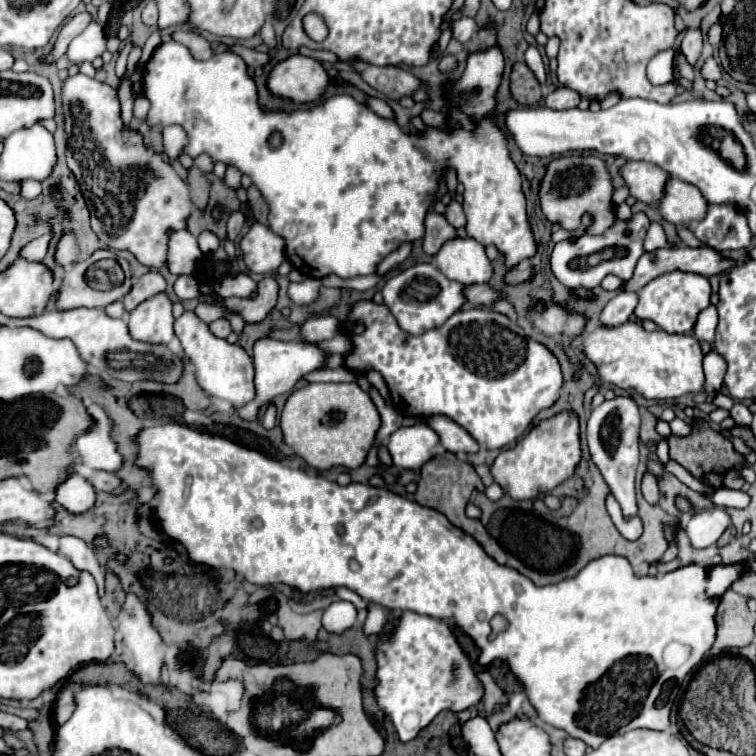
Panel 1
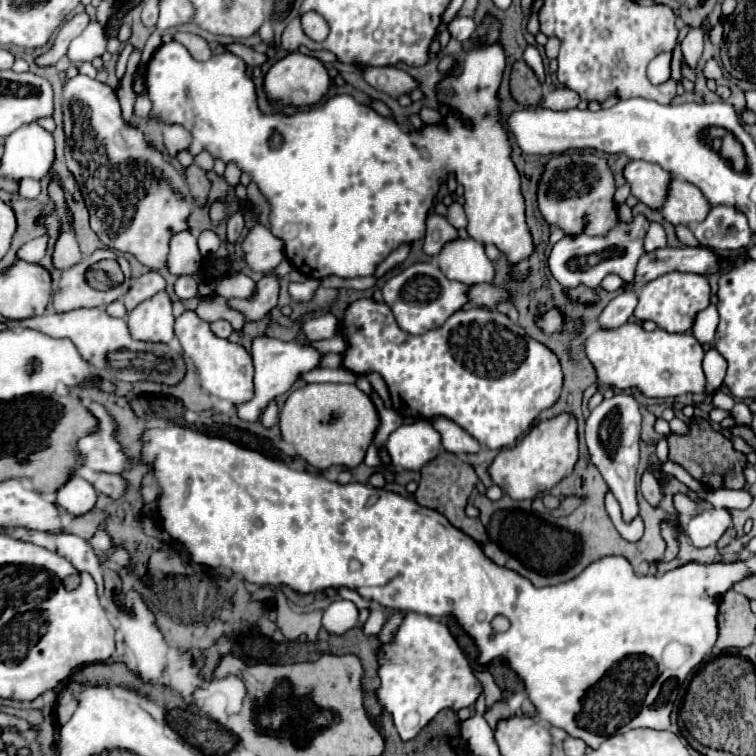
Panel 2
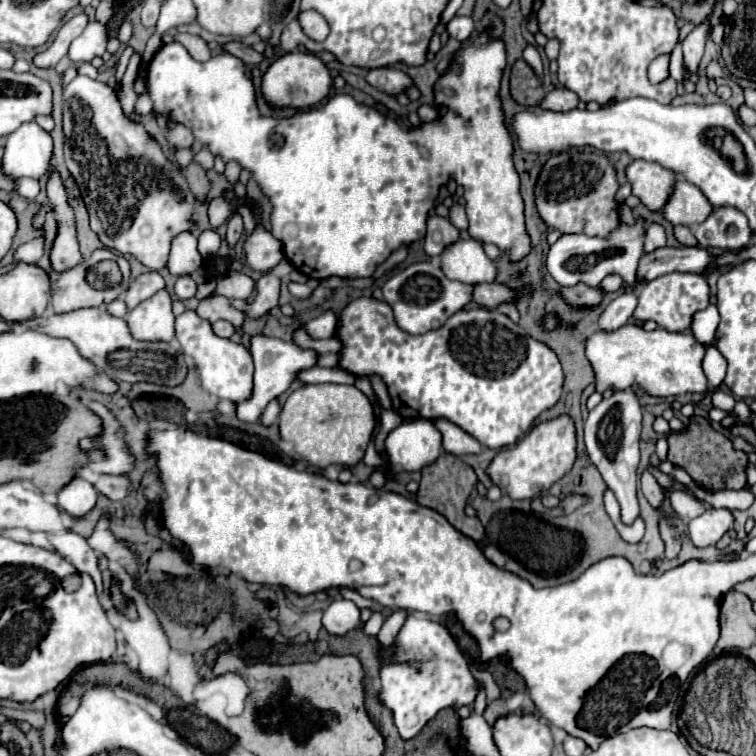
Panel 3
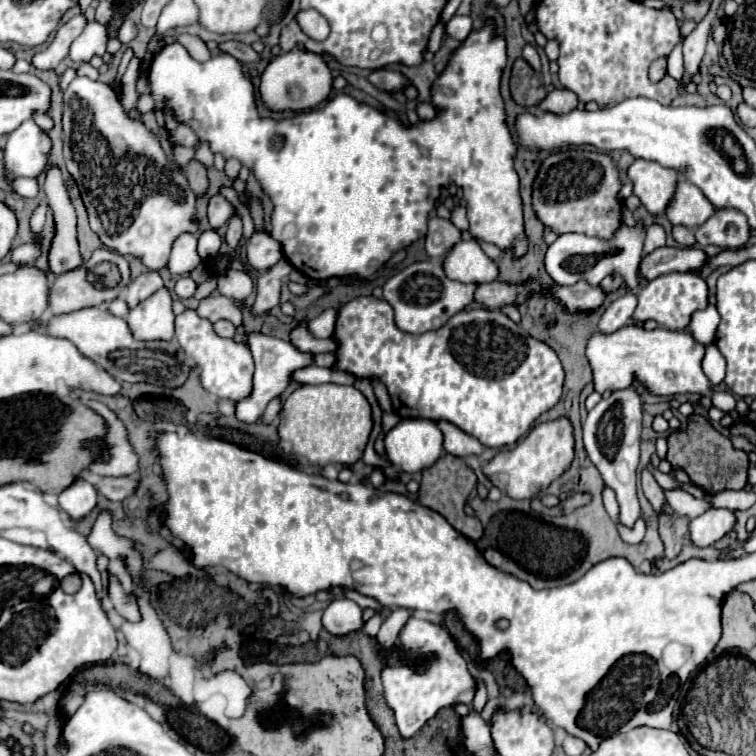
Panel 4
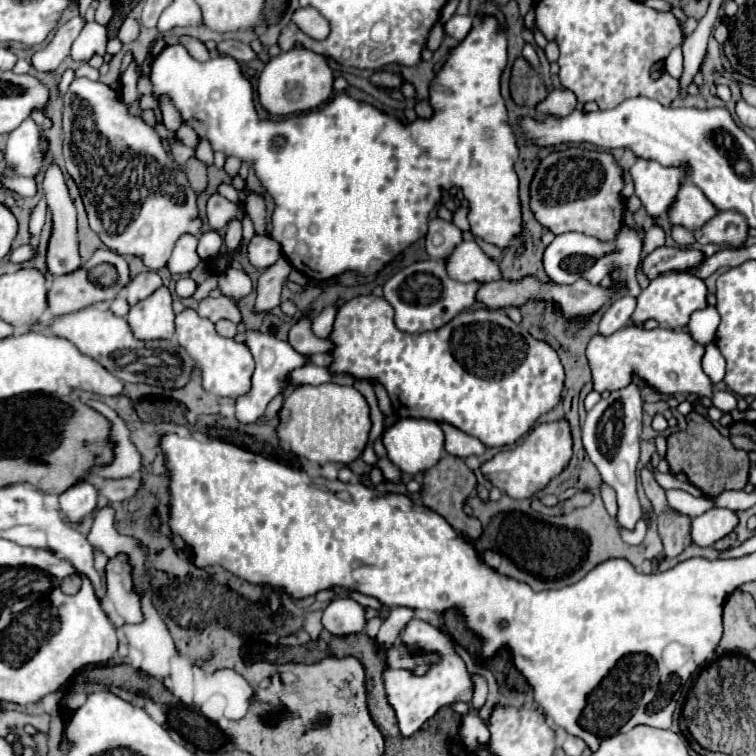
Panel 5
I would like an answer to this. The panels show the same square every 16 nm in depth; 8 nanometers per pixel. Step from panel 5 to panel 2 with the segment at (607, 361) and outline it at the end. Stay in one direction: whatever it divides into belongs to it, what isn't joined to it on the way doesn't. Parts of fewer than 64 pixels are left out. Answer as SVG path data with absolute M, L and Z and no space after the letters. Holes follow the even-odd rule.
M628 322L616 330L596 330L592 332L586 340L584 340L584 350L588 360L592 362L594 370L596 370L596 378L598 378L598 390L608 388L638 388L640 392L644 392L646 396L652 398L674 398L674 396L682 396L682 394L700 394L706 392L706 376L702 372L702 358L704 358L704 348L702 344L690 334L690 332L682 332L682 334L672 334L672 332L664 332L662 328L656 328L652 332L646 332L640 324L636 322Z

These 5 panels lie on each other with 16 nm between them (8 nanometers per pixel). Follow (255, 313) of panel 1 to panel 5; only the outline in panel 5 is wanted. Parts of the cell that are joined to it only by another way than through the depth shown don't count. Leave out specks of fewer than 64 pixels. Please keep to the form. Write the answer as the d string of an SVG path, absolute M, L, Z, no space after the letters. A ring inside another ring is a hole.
M280 256L272 266L264 268L260 278L258 278L258 298L256 298L256 310L258 312L268 312L274 306L280 304L280 294L282 294L282 284L288 276L292 266L284 256Z

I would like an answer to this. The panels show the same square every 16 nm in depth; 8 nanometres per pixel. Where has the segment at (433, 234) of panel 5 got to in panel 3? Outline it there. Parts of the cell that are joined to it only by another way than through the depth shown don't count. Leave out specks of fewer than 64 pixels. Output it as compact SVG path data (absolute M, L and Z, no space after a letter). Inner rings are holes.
M440 216L428 218L428 232L426 232L424 250L430 258L442 256L442 252L458 240L460 240L460 230L454 224L450 224L446 218L440 218Z

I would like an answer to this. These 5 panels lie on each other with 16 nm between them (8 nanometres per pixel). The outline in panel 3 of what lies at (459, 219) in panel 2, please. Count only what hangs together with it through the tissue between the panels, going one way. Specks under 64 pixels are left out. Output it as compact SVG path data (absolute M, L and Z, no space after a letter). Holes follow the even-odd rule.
M456 204L456 206L450 210L450 222L452 222L458 230L466 230L466 228L468 228L468 218L466 218L464 206Z

